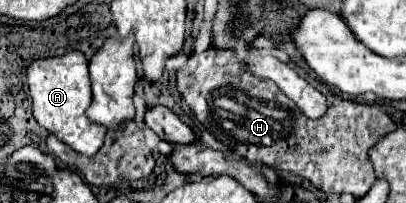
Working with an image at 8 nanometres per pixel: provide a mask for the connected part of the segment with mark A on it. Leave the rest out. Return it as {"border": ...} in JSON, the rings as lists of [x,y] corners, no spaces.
{"border":[[[68,52],[56,58],[40,58],[28,66],[28,86],[32,96],[32,112],[36,122],[84,156],[94,156],[104,142],[106,130],[88,124],[86,108],[90,106],[92,92],[88,80],[88,60],[82,52]]]}

